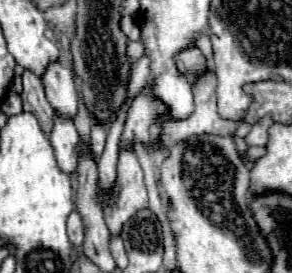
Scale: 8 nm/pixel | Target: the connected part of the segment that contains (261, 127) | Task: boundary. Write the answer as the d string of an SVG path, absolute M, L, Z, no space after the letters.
M263 117L261 121L257 121L253 127L251 127L251 131L249 131L249 135L245 137L245 141L247 141L247 145L261 145L261 147L265 147L267 145L267 141L269 141L269 127L273 125L273 119L271 117Z

